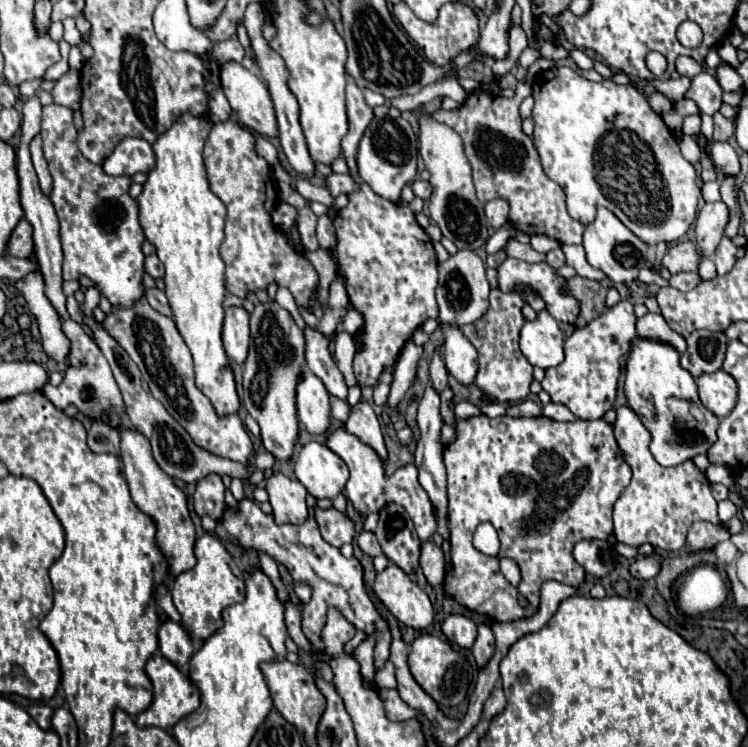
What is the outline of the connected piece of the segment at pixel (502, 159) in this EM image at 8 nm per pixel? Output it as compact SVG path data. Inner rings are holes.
M522 84L514 98L502 98L484 90L476 90L468 96L460 110L438 110L432 116L462 136L464 152L472 164L474 186L480 202L504 198L510 204L510 224L516 230L530 236L546 234L562 244L580 244L586 226L568 214L564 190L544 174L532 138L522 132L522 118L518 108L528 94L530 88Z

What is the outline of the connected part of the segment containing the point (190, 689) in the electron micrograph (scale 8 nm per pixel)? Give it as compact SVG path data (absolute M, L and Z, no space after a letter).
M152 656L148 662L146 662L146 674L152 682L152 688L154 688L154 700L152 704L140 712L136 716L136 724L140 728L146 728L146 726L158 726L158 728L172 728L178 720L182 720L184 716L188 716L190 712L194 712L198 706L200 706L200 692L198 688L190 682L190 678L178 670L170 660L166 660L164 656Z

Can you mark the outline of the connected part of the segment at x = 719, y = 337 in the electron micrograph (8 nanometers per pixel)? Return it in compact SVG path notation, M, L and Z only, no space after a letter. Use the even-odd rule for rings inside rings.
M696 330L688 338L688 350L682 354L682 368L694 378L704 372L716 372L722 368L728 338L724 332Z

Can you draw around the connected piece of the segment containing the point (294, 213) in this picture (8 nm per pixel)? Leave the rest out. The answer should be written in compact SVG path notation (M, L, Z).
M280 204L272 212L272 220L274 220L274 226L280 228L280 230L294 228L296 226L296 220L298 220L298 210L294 206L290 206L290 204Z

